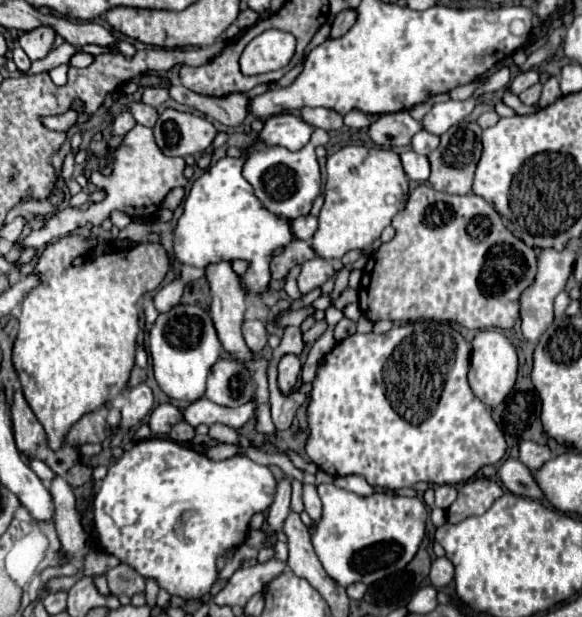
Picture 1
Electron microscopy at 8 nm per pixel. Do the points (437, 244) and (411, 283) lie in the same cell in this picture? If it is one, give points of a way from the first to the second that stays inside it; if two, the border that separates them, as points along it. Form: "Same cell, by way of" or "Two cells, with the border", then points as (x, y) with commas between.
Same cell, by way of (426, 257)

